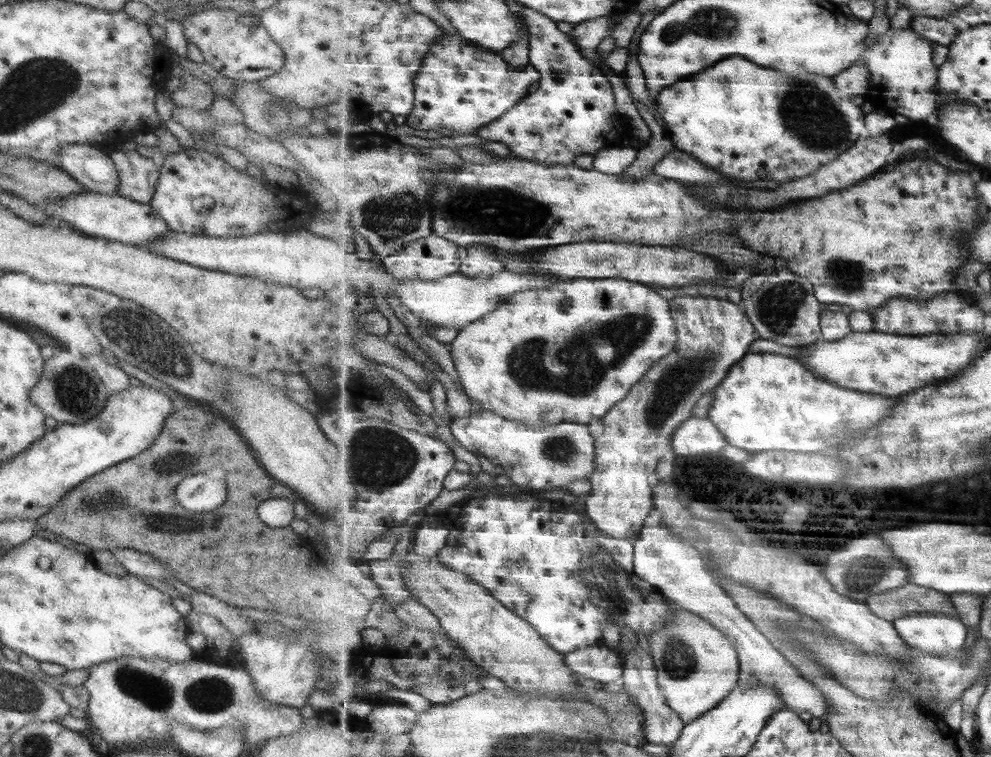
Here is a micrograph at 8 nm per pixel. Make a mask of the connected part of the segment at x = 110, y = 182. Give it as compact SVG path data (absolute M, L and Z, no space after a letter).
M68 144L59 152L59 166L84 189L106 195L118 195L120 178L110 158L93 145Z

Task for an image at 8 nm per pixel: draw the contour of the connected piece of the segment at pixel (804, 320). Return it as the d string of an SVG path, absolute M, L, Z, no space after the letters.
M782 268L779 271L746 275L743 278L742 305L747 309L761 338L784 346L807 347L824 340L822 302L816 294L816 285L798 273Z

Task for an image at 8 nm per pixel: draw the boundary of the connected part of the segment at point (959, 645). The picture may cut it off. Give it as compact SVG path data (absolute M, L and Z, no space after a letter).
M912 613L896 619L895 626L910 647L935 655L959 655L970 638L962 619L948 613Z

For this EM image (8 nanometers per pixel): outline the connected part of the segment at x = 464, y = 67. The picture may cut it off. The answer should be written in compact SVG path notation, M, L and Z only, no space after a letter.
M443 30L443 35L436 46L430 49L430 54L426 56L416 80L416 108L412 116L407 120L407 124L414 129L438 130L448 137L455 137L461 134L476 134L484 125L492 124L500 120L504 114L508 114L512 108L525 99L532 89L535 89L542 82L542 74L532 64L528 64L526 70L516 72L512 66L506 62L502 53L494 52L470 46L468 41L462 36L452 35L448 30Z

